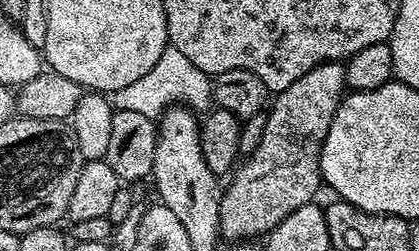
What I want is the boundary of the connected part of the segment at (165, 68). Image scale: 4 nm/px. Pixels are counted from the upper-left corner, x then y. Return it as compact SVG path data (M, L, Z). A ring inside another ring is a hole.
M166 53L159 57L159 61L155 61L155 69L151 69L151 73L139 77L139 81L134 81L132 85L123 85L123 89L112 92L111 102L118 111L132 109L135 113L143 113L143 117L157 121L160 120L162 113L174 106L178 100L194 112L201 113L210 106L212 97L213 85L210 76L195 69L191 61L182 59L180 55ZM180 95L181 99L177 99Z

